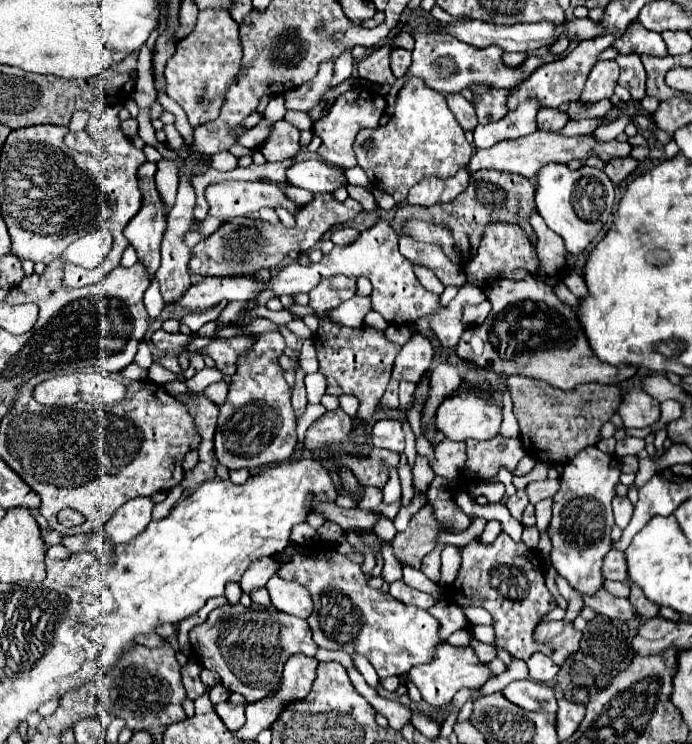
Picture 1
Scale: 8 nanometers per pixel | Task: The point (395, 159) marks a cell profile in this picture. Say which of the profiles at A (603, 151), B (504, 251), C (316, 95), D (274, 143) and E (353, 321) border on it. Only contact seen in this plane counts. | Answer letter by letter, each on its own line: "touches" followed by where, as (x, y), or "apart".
A: touches (470, 158)
B: apart
C: apart
D: apart
E: apart

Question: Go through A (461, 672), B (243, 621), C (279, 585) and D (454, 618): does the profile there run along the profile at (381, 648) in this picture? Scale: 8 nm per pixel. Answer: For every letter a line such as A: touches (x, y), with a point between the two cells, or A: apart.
A: touches (424, 662)
B: touches (310, 634)
C: touches (303, 586)
D: touches (437, 622)

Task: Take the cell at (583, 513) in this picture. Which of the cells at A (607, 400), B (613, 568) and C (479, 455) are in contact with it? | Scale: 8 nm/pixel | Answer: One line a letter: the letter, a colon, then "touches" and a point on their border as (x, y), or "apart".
A: touches (577, 453)
B: touches (601, 564)
C: apart

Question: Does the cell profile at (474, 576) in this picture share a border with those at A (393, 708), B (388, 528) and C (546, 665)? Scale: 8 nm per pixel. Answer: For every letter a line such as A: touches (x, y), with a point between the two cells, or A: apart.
A: apart
B: apart
C: touches (546, 656)

